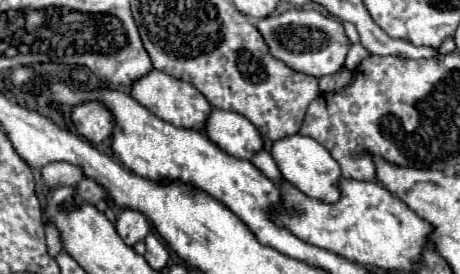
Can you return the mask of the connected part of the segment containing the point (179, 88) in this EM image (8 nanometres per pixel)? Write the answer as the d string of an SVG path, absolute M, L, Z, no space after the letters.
M151 69L145 77L139 77L133 85L131 85L131 97L135 101L139 101L145 109L149 109L153 115L161 117L163 121L175 125L175 127L187 127L187 129L203 129L207 115L211 111L211 105L207 103L207 99L189 83L175 79L163 71Z

